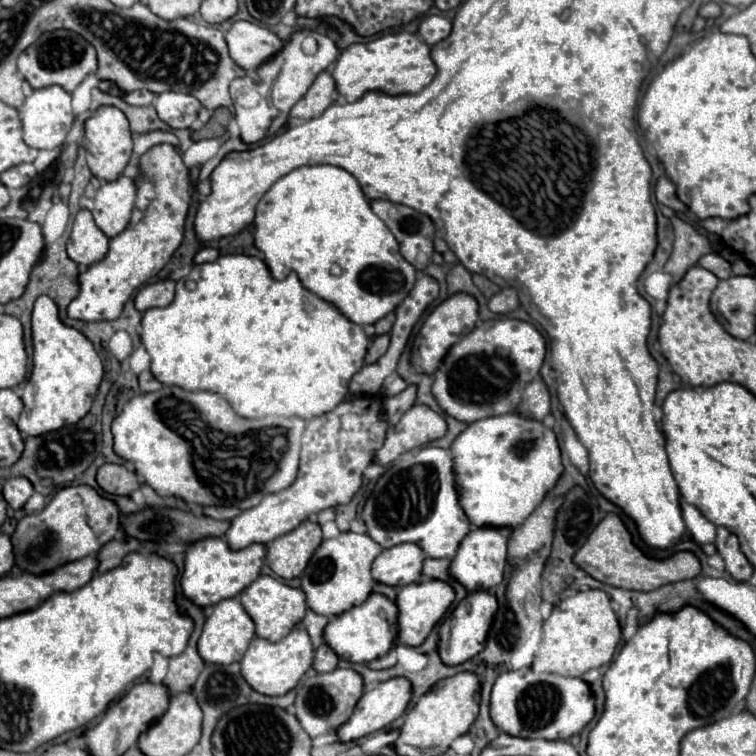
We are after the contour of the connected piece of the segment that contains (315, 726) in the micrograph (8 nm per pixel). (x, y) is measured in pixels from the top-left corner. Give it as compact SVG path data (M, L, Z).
M337 668L327 674L303 678L297 686L297 698L295 698L297 718L303 726L303 730L311 738L323 736L323 734L337 734L337 728L349 720L349 716L353 714L363 692L365 692L363 676L351 668Z

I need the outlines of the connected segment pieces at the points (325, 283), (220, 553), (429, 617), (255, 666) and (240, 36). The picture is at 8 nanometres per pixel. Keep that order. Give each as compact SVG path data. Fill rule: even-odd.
M301 166L277 180L257 206L253 238L275 280L283 280L289 272L297 272L305 288L337 304L337 308L359 326L375 324L379 318L393 312L415 284L415 268L401 256L395 236L383 220L373 214L359 182L339 166Z
M225 538L199 540L191 544L191 548L185 554L185 570L181 576L183 594L203 608L213 606L227 598L235 598L261 574L265 554L267 554L265 544L251 544L243 550L231 550Z
M423 580L423 582L413 582L409 586L403 586L397 594L397 608L399 608L399 642L407 646L419 646L427 634L435 628L435 624L443 618L443 614L449 610L449 606L455 600L455 590L451 584L443 580Z
M297 626L289 636L279 642L269 642L265 638L253 638L245 656L241 658L241 674L249 686L267 696L283 696L291 692L303 674L313 664L313 646L311 638L303 626Z
M235 22L225 34L225 40L233 60L247 72L255 72L261 64L275 58L285 46L277 34L253 22Z

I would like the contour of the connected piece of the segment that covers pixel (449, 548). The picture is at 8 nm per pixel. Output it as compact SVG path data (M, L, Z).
M423 446L401 454L377 480L361 518L367 524L367 534L383 548L413 542L427 558L451 560L471 530L471 522L459 506L451 452L437 446Z

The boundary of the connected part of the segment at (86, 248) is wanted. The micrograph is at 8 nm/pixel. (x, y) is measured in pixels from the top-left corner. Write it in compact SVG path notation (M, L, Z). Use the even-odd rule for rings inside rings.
M79 210L67 242L67 254L81 266L101 262L109 252L109 238L97 228L89 210Z

